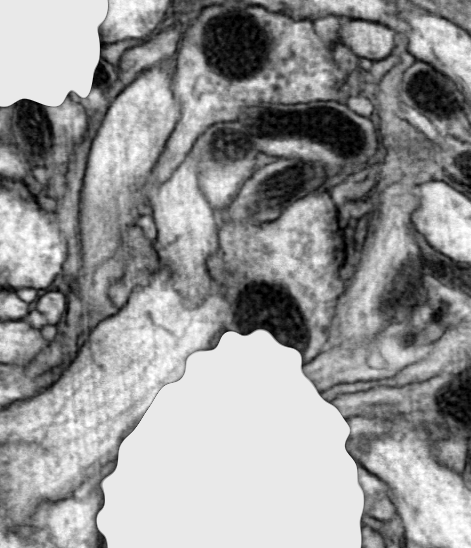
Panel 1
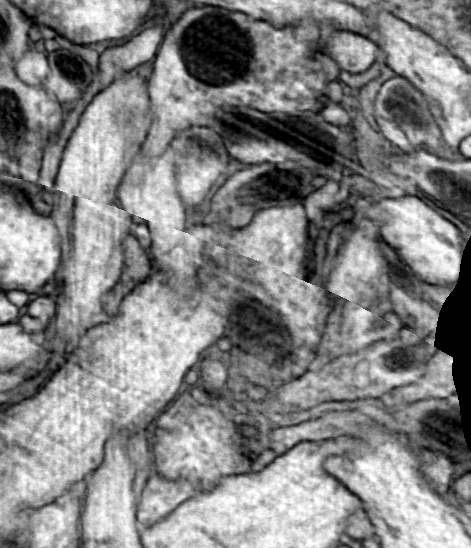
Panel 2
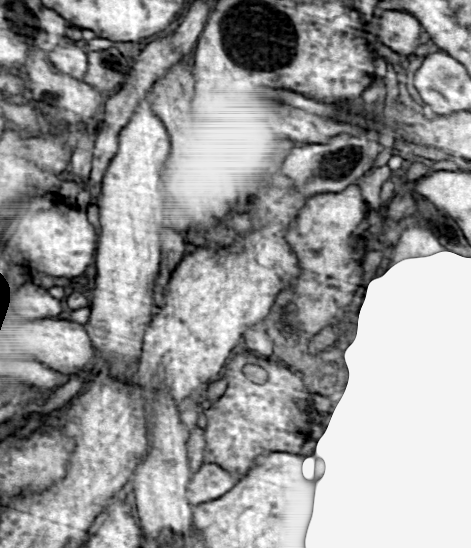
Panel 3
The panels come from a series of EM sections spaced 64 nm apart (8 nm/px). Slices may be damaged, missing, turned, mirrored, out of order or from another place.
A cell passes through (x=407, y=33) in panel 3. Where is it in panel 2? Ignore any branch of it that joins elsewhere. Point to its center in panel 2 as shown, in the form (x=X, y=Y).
(x=356, y=55)

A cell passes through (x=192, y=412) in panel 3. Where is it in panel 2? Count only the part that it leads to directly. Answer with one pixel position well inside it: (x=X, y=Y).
(x=137, y=446)

